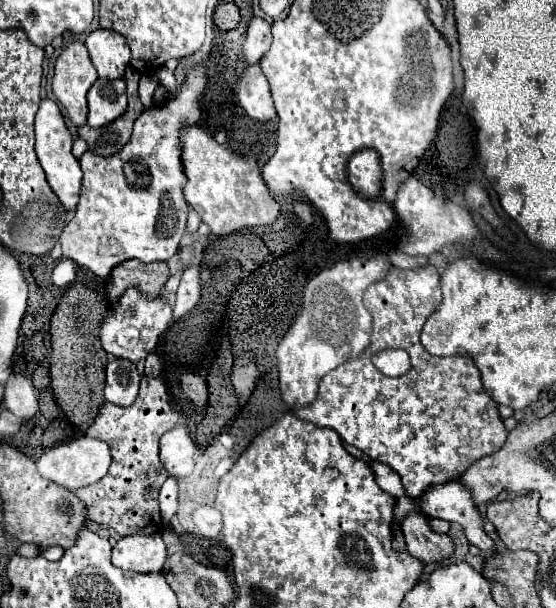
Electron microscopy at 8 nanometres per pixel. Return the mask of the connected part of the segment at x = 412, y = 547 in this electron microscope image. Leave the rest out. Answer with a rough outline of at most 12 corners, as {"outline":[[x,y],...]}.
{"outline":[[424,513],[401,522],[406,550],[421,562],[451,558],[455,542]]}

